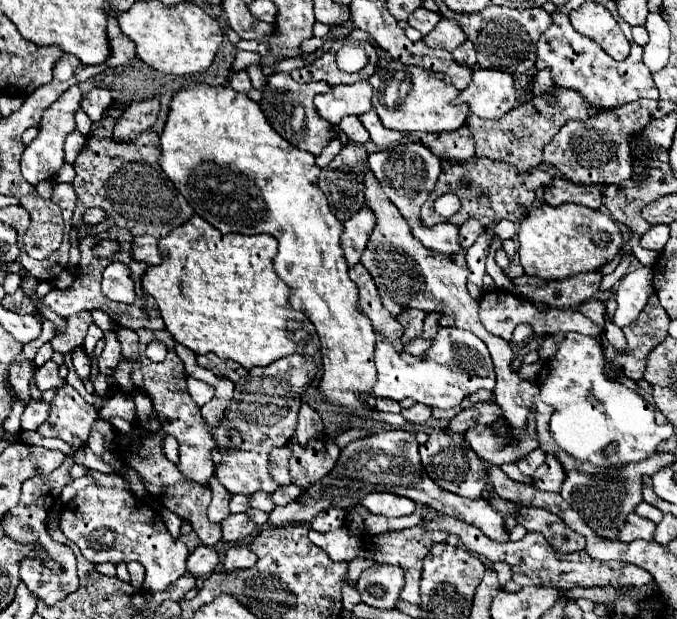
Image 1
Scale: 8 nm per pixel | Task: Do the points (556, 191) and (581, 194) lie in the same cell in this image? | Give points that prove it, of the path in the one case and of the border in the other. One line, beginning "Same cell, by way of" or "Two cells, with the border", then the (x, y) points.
Same cell, by way of (569, 198)

